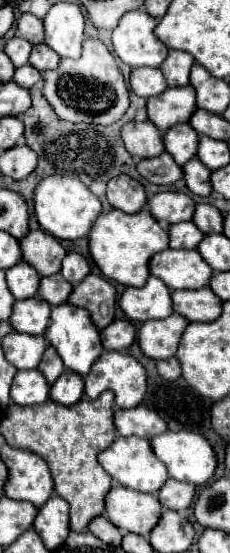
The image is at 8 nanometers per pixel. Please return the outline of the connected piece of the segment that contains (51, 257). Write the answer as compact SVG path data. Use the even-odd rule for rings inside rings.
M31 230L19 244L23 260L33 266L41 276L51 276L61 270L61 260L67 252L51 234L43 230Z

